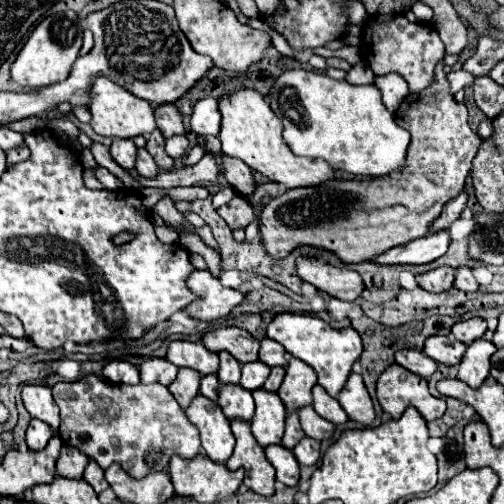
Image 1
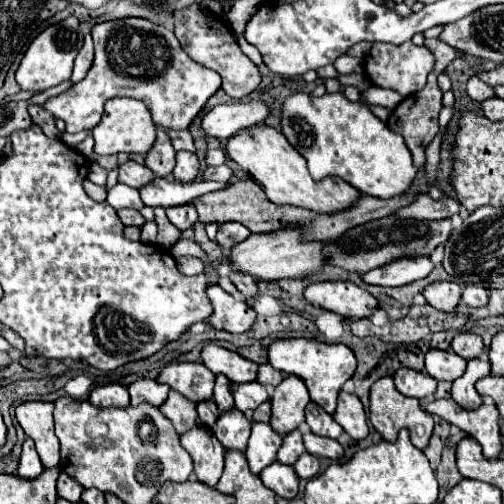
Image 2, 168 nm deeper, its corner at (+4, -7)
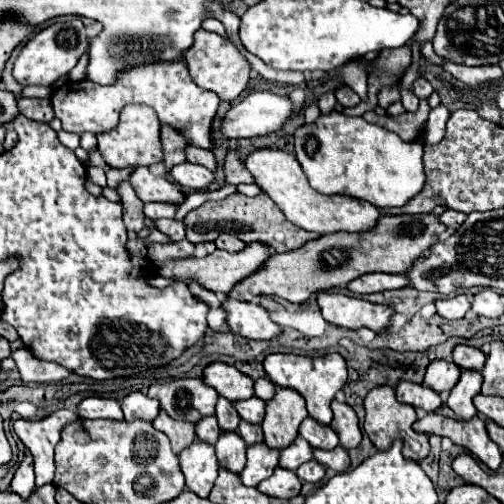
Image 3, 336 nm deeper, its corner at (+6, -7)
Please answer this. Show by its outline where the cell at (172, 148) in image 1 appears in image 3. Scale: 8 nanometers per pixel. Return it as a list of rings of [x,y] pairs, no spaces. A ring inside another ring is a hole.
[[[190,161],[172,167],[170,175],[172,175],[172,179],[174,179],[178,185],[190,187],[190,189],[194,189],[194,191],[204,191],[204,189],[208,189],[208,185],[210,185],[212,179],[214,179],[210,169],[206,169],[206,167],[202,167],[202,165],[194,165],[194,163],[190,163]]]

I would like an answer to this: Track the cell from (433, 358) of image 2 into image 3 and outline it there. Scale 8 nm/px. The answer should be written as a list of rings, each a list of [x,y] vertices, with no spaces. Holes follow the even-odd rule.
[[[436,359],[426,367],[426,377],[424,377],[424,385],[432,387],[434,391],[446,395],[460,379],[460,367],[456,363],[450,361],[442,361]]]

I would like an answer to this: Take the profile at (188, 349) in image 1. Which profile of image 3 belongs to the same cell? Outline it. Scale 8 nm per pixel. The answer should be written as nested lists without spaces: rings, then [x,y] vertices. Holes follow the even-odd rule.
[[[198,377],[168,379],[150,385],[150,397],[160,399],[160,407],[174,419],[200,421],[206,415],[214,415],[218,393]]]

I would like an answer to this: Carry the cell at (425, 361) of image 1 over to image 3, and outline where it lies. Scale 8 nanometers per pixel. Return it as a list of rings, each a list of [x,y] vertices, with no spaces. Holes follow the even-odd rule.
[[[410,381],[398,383],[396,397],[400,403],[408,403],[412,407],[422,407],[426,411],[436,411],[442,405],[440,395],[434,389],[426,387],[424,383],[410,383]]]

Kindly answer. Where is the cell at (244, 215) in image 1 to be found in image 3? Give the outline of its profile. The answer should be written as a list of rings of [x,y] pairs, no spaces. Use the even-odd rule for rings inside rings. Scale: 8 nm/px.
[[[222,233],[222,235],[218,235],[218,239],[216,239],[216,247],[218,247],[218,249],[224,249],[224,251],[240,251],[240,249],[244,249],[244,243],[242,243],[236,235]]]

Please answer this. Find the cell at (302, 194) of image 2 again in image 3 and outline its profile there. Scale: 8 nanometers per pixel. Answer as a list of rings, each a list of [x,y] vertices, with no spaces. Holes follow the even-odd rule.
[[[262,147],[254,149],[246,161],[246,169],[252,173],[254,183],[262,187],[264,193],[268,193],[270,199],[280,207],[282,213],[286,213],[286,219],[294,225],[316,231],[316,233],[334,233],[334,231],[368,231],[376,225],[380,211],[378,207],[370,203],[362,203],[362,199],[350,199],[350,195],[322,195],[314,191],[296,161],[296,155],[280,151],[276,147]]]

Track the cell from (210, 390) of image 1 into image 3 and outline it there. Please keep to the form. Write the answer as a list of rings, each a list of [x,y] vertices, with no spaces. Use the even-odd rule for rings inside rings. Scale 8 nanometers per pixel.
[[[210,415],[210,417],[202,419],[202,421],[198,421],[196,423],[196,435],[198,435],[198,439],[214,445],[218,441],[218,435],[220,435],[220,427],[218,427],[216,417]]]

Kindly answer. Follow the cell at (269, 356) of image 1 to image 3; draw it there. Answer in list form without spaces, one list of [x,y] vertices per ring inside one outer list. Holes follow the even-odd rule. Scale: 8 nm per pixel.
[[[260,377],[260,379],[256,379],[256,383],[254,383],[254,391],[256,391],[256,397],[260,397],[260,399],[264,399],[264,401],[270,401],[270,399],[274,397],[276,387],[274,387],[274,383],[270,383],[268,377]]]

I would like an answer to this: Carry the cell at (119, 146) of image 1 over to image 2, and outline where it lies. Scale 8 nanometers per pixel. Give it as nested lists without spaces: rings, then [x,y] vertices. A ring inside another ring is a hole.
[[[126,161],[124,165],[118,167],[118,171],[120,171],[120,183],[134,189],[140,189],[156,179],[156,175],[146,165],[140,165],[134,161]]]

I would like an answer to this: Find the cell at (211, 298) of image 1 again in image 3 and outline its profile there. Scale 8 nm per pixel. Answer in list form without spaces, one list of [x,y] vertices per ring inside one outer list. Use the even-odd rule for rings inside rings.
[[[226,295],[222,309],[226,311],[226,325],[240,337],[272,339],[280,333],[280,327],[268,317],[268,311],[256,303],[242,303]]]

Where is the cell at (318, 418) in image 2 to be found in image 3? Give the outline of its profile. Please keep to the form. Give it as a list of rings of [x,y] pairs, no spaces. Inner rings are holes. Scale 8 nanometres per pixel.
[[[306,417],[300,425],[300,435],[318,449],[334,449],[338,445],[338,435],[330,425],[318,425],[314,419]]]

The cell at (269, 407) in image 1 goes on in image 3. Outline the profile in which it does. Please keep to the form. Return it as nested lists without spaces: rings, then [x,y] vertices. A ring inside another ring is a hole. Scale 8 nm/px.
[[[254,443],[254,447],[248,447],[248,463],[240,475],[242,483],[256,487],[262,479],[268,479],[278,467],[278,455],[278,449],[266,447],[264,443]]]

